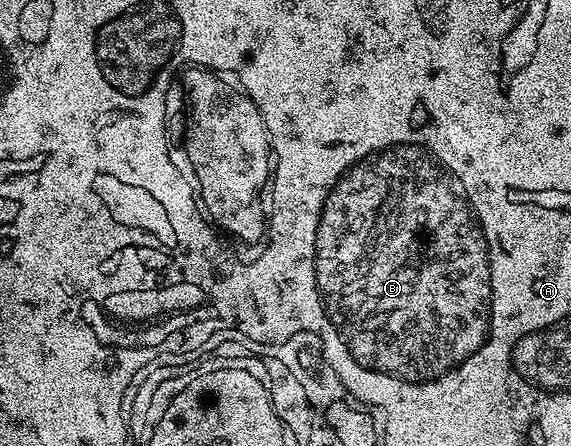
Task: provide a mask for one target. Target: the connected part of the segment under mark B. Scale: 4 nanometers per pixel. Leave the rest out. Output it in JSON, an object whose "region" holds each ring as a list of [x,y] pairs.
{"region":[[[392,145],[352,165],[341,176],[327,195],[321,212],[321,222],[315,235],[315,271],[317,290],[321,292],[321,302],[325,304],[325,325],[333,329],[333,337],[337,337],[337,341],[341,341],[341,349],[349,353],[349,361],[353,361],[357,369],[365,369],[365,373],[377,373],[377,377],[389,377],[389,381],[401,381],[401,385],[421,385],[442,377],[475,355],[489,336],[489,308],[493,298],[489,282],[489,244],[485,242],[481,224],[473,216],[463,187],[438,158],[425,152],[420,145]]]}

